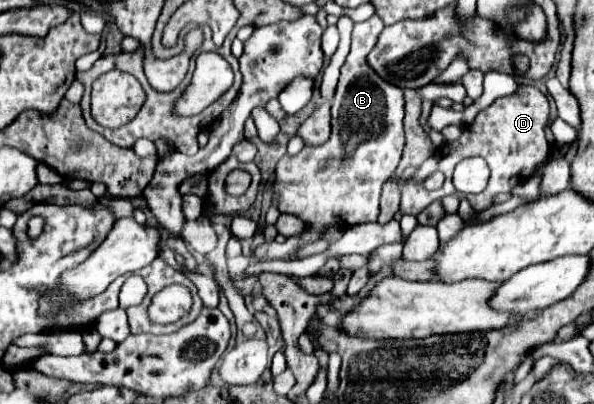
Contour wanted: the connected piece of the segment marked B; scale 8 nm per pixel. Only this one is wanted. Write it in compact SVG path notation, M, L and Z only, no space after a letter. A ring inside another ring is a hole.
M373 16L371 20L355 24L353 28L351 52L341 68L335 100L331 106L331 138L323 146L303 148L293 158L285 154L277 164L273 182L273 198L277 200L277 208L279 212L295 214L305 222L305 230L301 234L283 242L289 260L297 260L299 248L319 240L327 228L349 228L377 220L381 186L393 178L405 148L403 90L381 80L365 60L365 56L373 50L383 26L383 20ZM377 172L379 180L383 172L383 182L375 182Z

